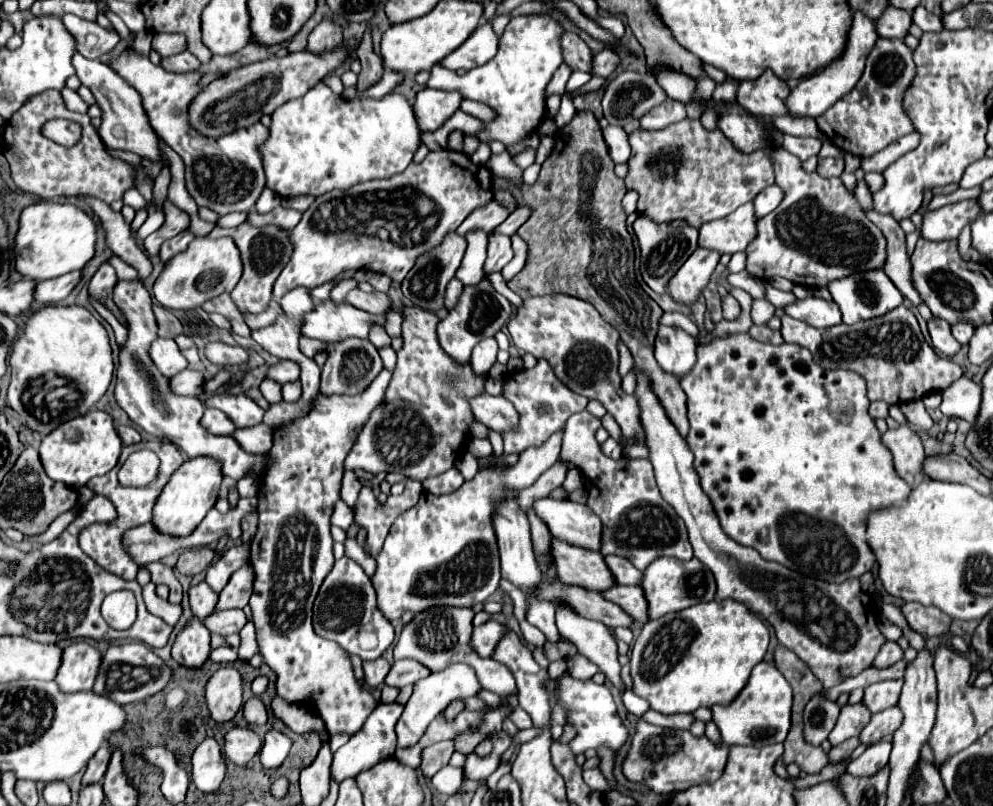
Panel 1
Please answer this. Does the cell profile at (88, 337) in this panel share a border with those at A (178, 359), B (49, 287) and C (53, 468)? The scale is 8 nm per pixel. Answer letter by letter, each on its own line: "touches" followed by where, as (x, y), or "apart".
A: apart
B: touches (51, 304)
C: touches (68, 421)

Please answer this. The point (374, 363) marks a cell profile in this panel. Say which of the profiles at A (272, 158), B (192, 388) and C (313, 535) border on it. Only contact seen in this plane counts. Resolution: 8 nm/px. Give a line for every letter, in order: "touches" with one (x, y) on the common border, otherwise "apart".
A: apart
B: apart
C: touches (356, 392)

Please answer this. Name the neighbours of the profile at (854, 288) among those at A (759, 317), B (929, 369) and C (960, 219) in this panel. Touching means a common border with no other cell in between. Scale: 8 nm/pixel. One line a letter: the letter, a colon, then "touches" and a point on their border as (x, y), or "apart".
A: apart
B: touches (873, 317)
C: apart

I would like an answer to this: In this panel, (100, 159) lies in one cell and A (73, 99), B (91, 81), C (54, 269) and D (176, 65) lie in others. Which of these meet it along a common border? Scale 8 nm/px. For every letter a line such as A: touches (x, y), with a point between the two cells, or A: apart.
A: touches (68, 108)
B: touches (100, 138)
C: touches (48, 199)
D: apart

